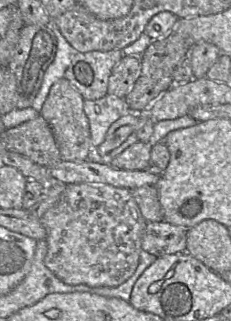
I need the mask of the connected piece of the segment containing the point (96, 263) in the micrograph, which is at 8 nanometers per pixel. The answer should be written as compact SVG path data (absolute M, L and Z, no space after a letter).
M67 184L58 202L44 213L41 222L47 242L44 263L65 284L116 287L137 269L147 221L128 188Z

